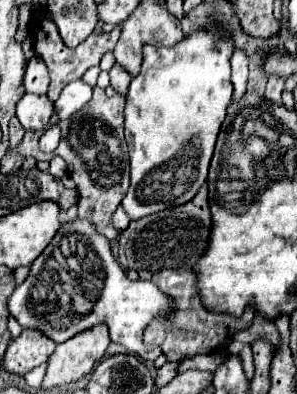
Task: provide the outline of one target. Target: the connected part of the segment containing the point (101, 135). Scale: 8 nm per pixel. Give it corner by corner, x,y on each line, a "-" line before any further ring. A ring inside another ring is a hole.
93,88
93,98
75,116
59,120
51,116
53,126
61,126
61,142
51,156
61,156
67,162
69,176
77,184
79,192
79,218
91,220
95,230
105,238
115,238
117,230
111,224
111,214
121,204
129,188
129,158
127,142
123,136
123,108
125,96
115,94
109,98
103,88

